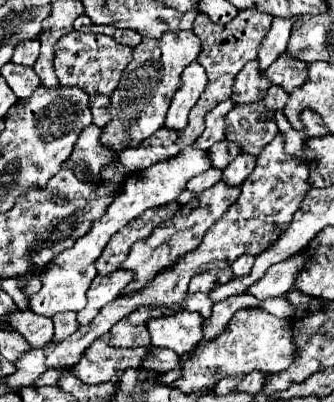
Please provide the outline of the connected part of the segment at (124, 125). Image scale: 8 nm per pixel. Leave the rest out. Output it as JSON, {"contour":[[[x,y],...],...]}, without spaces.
{"contour":[[[192,31],[164,33],[160,39],[142,39],[142,43],[134,47],[134,59],[128,63],[126,71],[122,71],[122,79],[110,97],[110,121],[102,129],[102,143],[110,145],[112,151],[118,153],[126,147],[138,147],[142,139],[148,139],[164,127],[170,101],[182,85],[182,71],[188,63],[198,59],[200,51],[200,39]]]}

